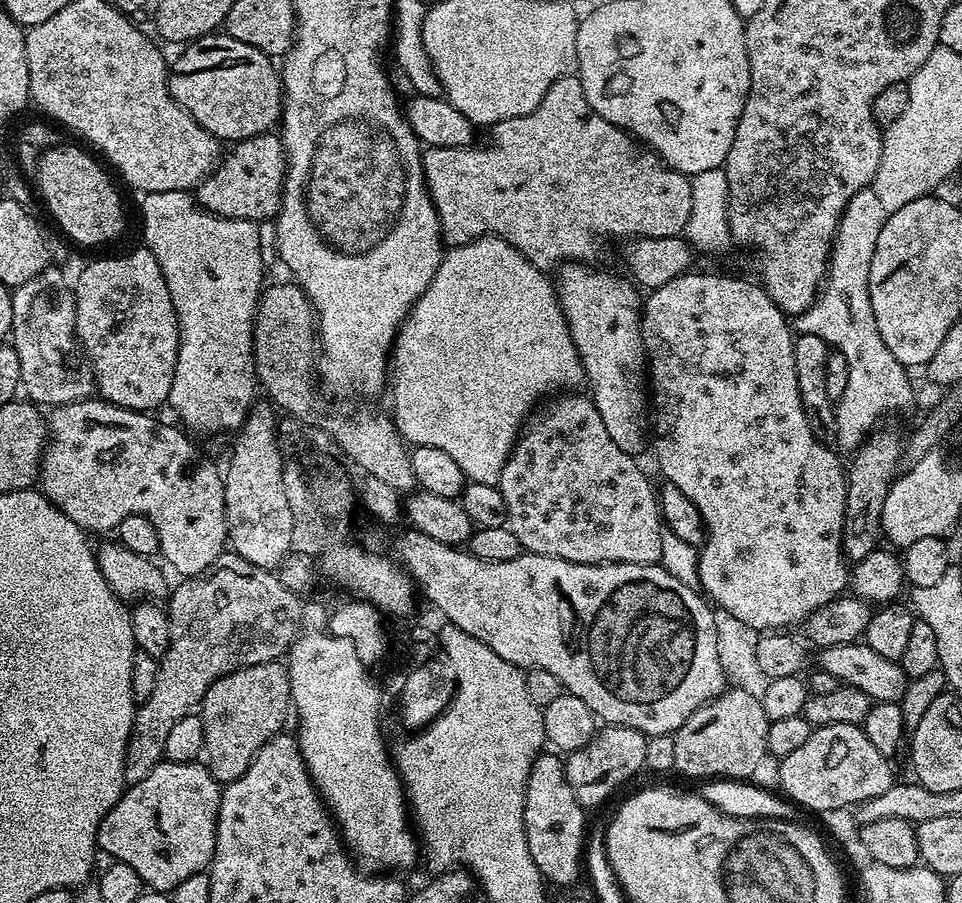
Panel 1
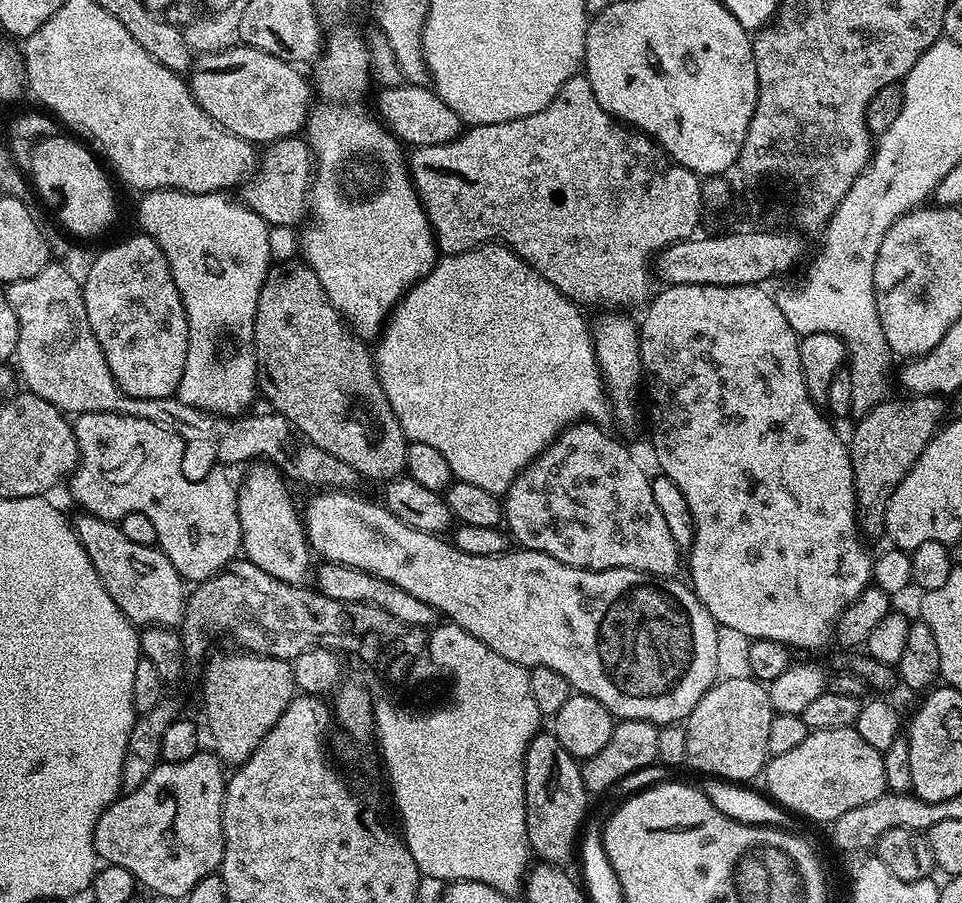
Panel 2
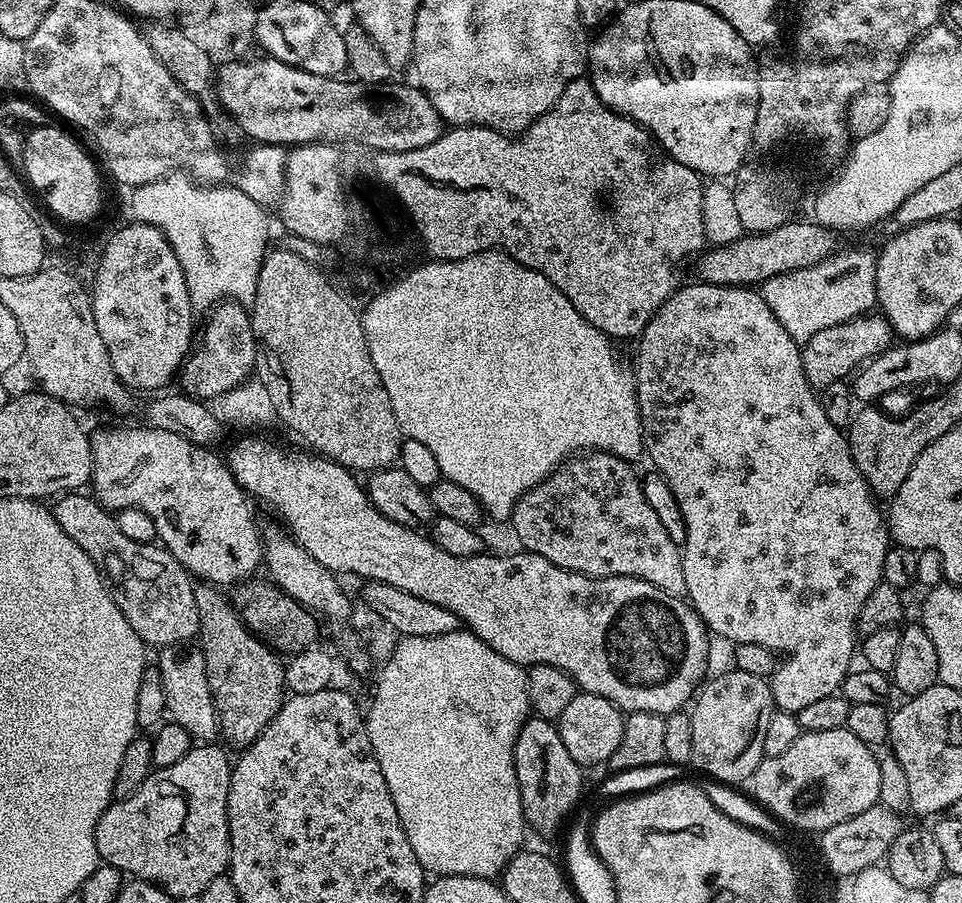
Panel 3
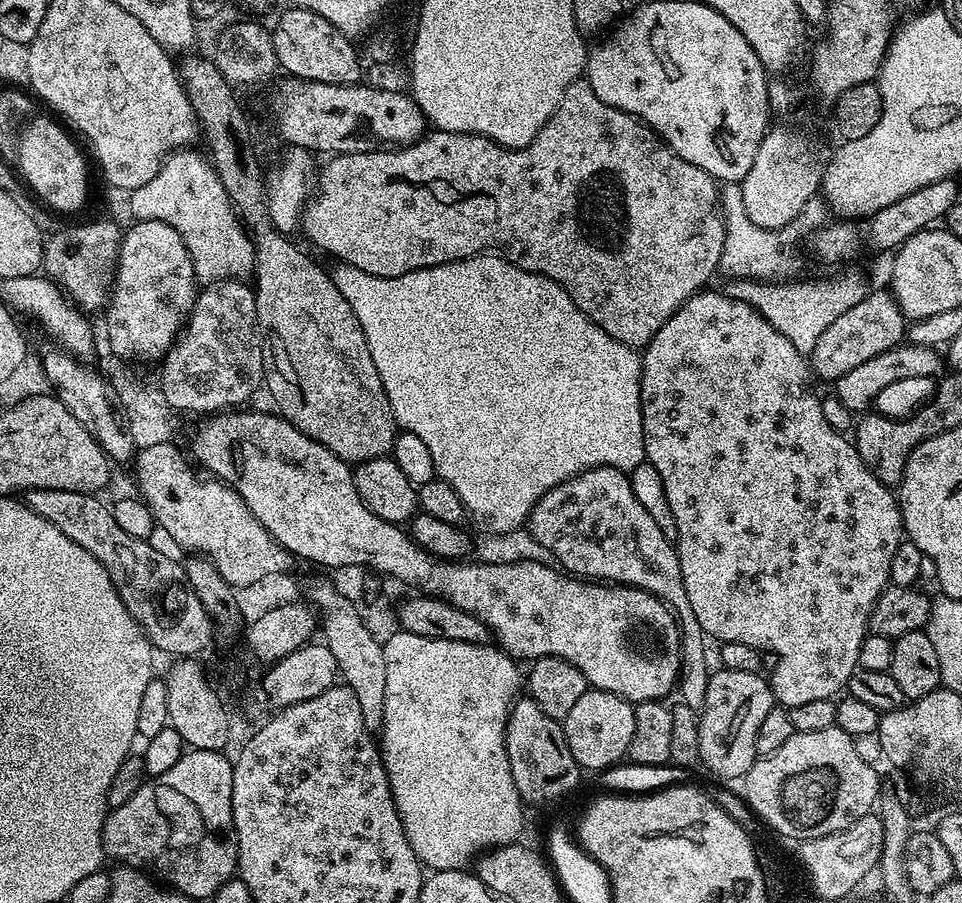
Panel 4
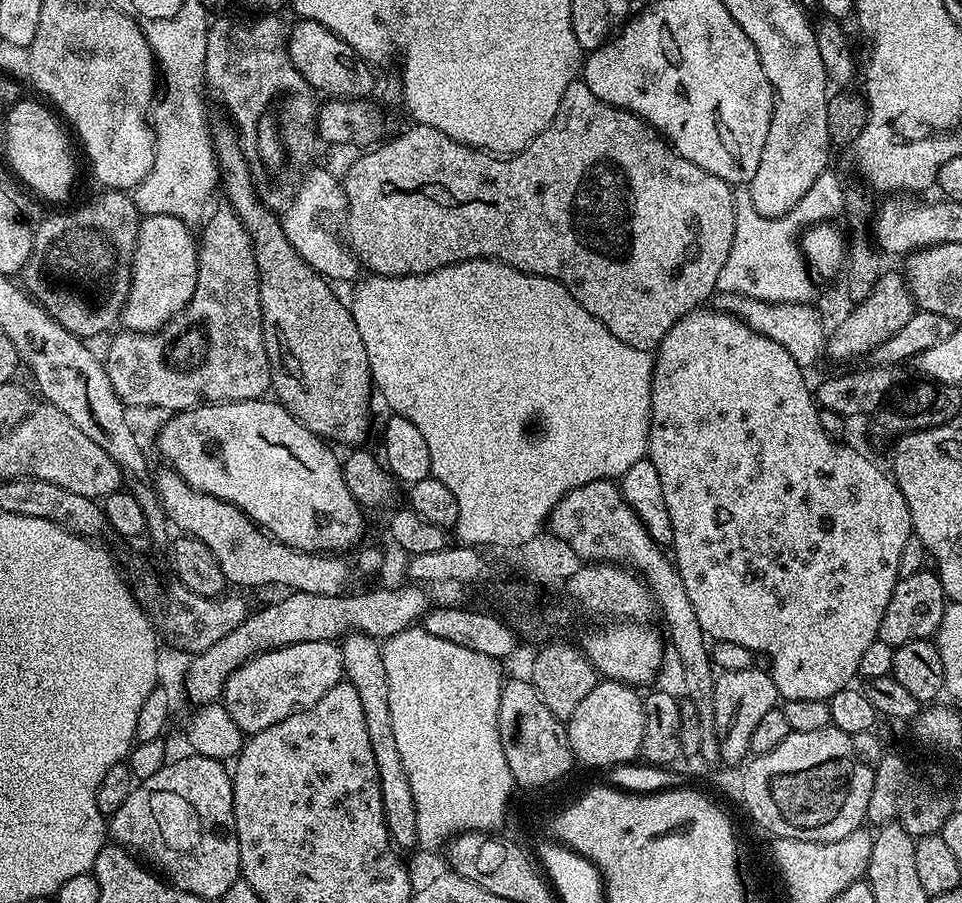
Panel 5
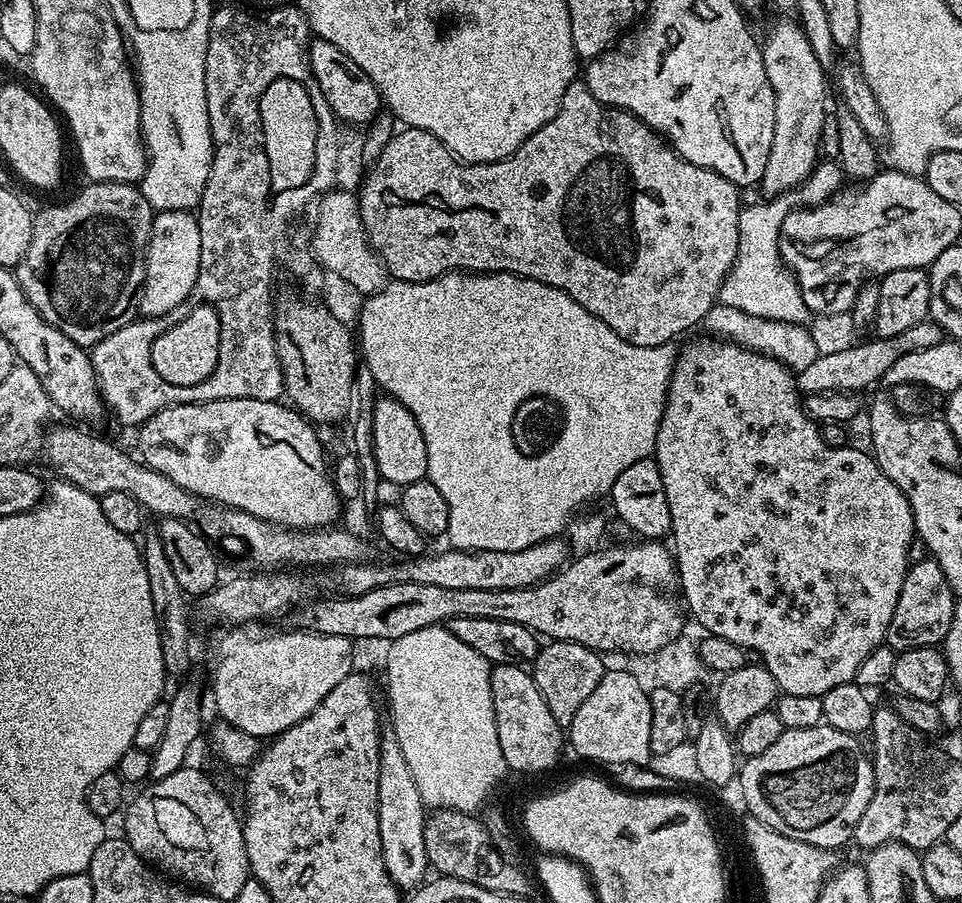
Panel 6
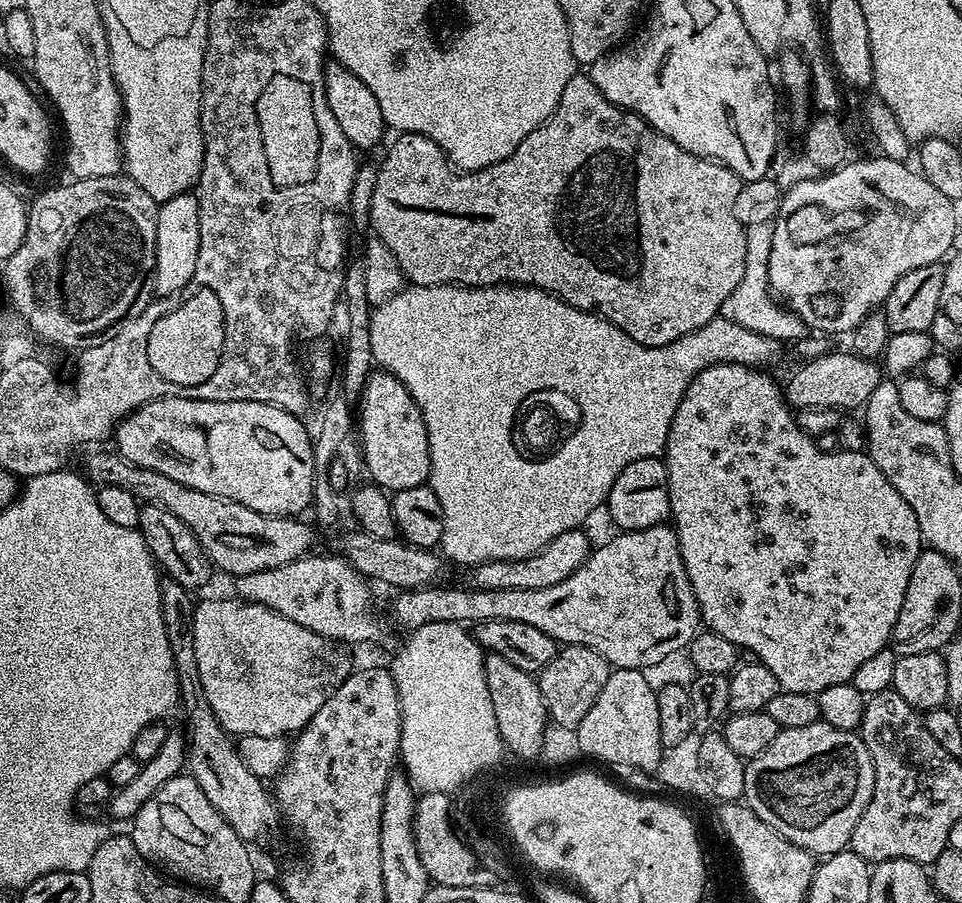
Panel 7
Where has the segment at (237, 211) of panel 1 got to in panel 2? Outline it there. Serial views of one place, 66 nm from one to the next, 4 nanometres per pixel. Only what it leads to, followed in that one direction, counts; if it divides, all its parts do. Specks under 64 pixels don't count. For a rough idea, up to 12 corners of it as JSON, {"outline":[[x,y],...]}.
{"outline":[[300,138],[267,145],[242,203],[270,226],[306,216],[314,157]]}

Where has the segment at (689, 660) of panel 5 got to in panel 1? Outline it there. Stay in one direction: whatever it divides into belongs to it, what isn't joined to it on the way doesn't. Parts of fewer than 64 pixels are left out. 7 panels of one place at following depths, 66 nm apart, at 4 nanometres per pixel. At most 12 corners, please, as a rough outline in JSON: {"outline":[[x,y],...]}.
{"outline":[[584,396],[541,403],[498,487],[525,553],[655,564],[654,484]]}

